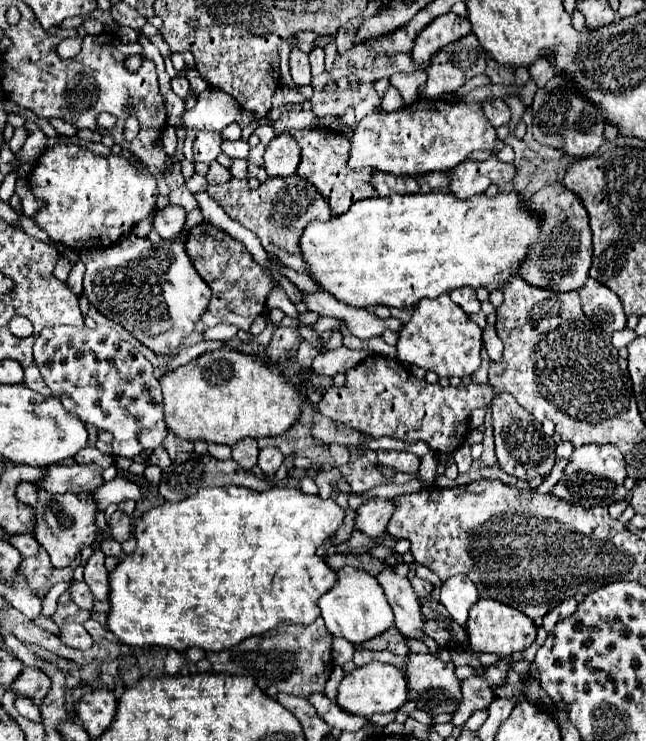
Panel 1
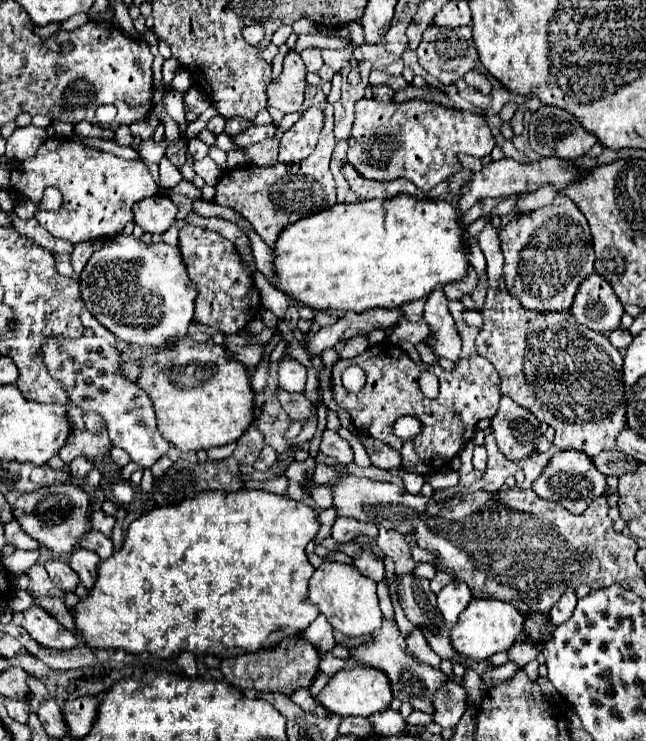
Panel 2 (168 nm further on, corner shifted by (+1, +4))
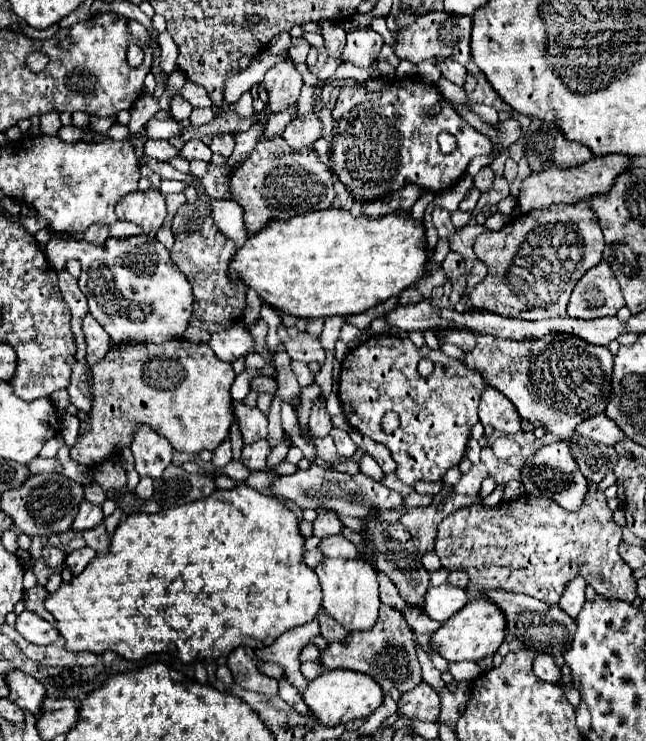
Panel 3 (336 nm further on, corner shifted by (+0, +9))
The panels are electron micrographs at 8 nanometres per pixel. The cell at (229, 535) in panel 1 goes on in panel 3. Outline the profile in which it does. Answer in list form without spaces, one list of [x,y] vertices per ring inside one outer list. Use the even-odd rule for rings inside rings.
[[[245,483],[237,485],[235,489],[229,491],[229,497],[223,499],[221,493],[209,495],[205,499],[187,503],[183,507],[173,507],[173,509],[161,509],[159,513],[135,513],[127,517],[125,521],[119,523],[111,537],[109,551],[105,555],[97,555],[83,573],[75,575],[69,583],[61,583],[61,587],[55,593],[49,593],[45,599],[45,609],[55,617],[55,627],[59,635],[65,639],[67,651],[91,651],[91,653],[105,653],[105,651],[115,651],[117,655],[125,657],[127,661],[139,661],[147,655],[153,653],[169,653],[183,663],[195,663],[197,659],[217,659],[221,655],[229,655],[237,645],[249,645],[253,649],[257,647],[269,647],[281,637],[285,631],[293,627],[301,627],[317,617],[321,611],[321,585],[313,569],[309,569],[301,559],[303,559],[303,537],[297,527],[295,513],[285,507],[283,501],[271,495],[261,495],[259,491],[247,487]]]

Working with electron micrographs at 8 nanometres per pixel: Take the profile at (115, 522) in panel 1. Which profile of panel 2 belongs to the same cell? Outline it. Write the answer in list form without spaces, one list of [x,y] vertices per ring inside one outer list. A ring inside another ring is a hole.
[[[94,510],[92,512],[92,528],[102,532],[104,536],[112,536],[112,530],[114,530],[114,524],[116,524],[116,516],[112,514],[104,514],[102,510]]]

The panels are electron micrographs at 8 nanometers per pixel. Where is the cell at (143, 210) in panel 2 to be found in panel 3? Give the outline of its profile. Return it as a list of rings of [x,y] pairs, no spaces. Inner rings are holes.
[[[147,189],[147,191],[135,191],[121,197],[121,201],[117,201],[115,205],[115,213],[119,219],[139,225],[145,235],[151,235],[163,225],[167,207],[159,191]]]

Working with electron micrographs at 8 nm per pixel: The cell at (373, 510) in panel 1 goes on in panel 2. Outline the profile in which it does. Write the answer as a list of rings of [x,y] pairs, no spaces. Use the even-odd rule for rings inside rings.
[[[344,516],[338,518],[336,524],[332,526],[332,538],[338,544],[350,542],[356,536],[368,536],[370,540],[376,540],[378,538],[378,528],[372,522],[368,522],[368,524],[366,522],[356,522],[354,518],[344,518]]]

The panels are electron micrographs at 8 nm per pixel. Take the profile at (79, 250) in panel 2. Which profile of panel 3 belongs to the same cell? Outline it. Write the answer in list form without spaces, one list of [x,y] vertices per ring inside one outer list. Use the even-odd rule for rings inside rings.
[[[91,225],[91,227],[83,233],[83,239],[85,239],[85,241],[91,241],[91,243],[95,243],[95,245],[105,243],[107,237],[109,237],[109,227],[103,227],[103,225]]]

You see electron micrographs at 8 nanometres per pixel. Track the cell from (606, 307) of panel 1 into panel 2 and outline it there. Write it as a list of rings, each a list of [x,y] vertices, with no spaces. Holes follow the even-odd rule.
[[[592,272],[576,292],[572,314],[578,318],[580,324],[608,334],[620,326],[624,308],[616,298],[612,286],[604,278],[600,278],[600,274]]]

